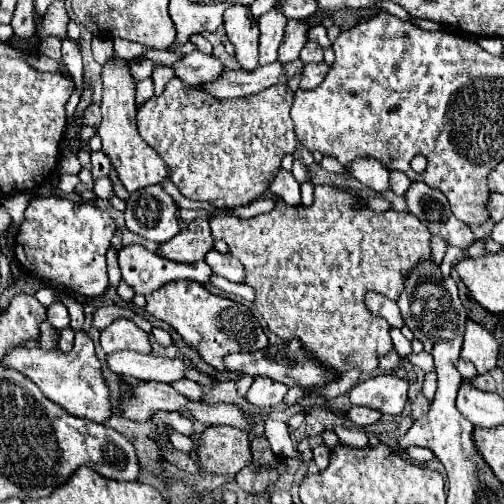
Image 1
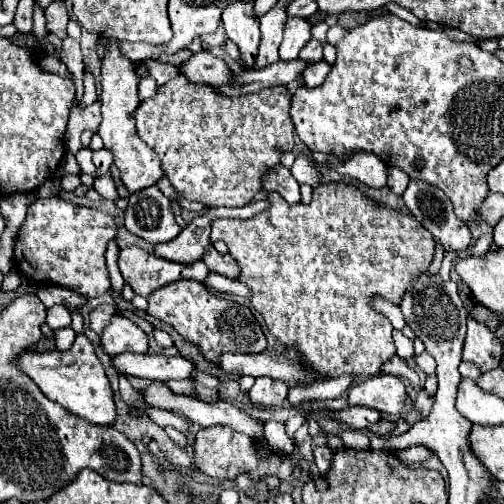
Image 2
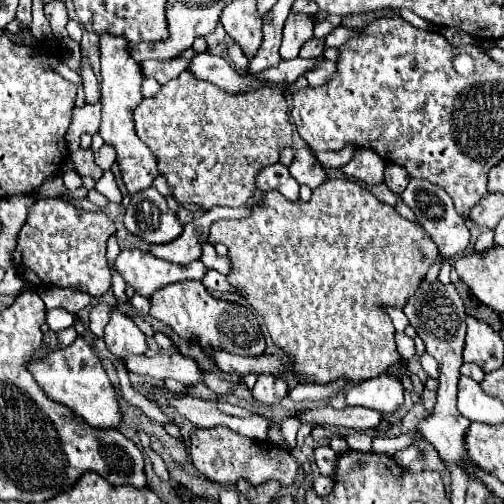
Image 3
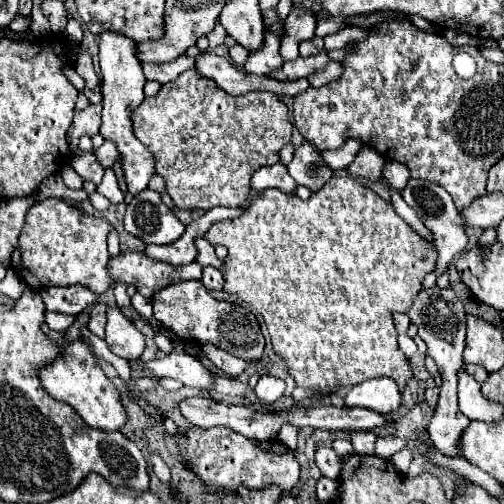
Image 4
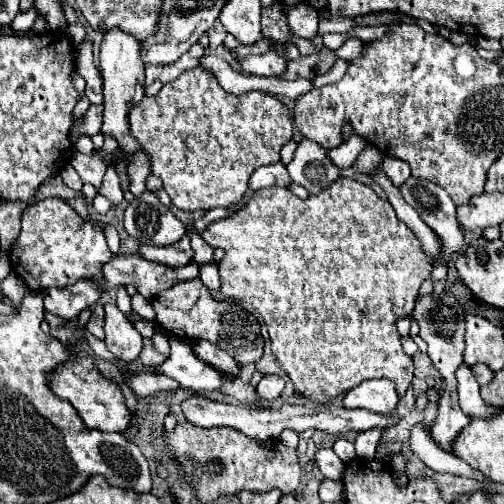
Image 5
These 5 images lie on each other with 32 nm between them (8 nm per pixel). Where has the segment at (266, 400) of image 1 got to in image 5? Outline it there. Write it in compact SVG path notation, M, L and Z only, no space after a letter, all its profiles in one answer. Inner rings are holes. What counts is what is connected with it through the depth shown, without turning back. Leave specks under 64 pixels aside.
M272 374L262 376L262 380L256 386L256 394L262 400L276 400L276 398L280 398L282 390L284 390L284 380L280 376L272 376Z

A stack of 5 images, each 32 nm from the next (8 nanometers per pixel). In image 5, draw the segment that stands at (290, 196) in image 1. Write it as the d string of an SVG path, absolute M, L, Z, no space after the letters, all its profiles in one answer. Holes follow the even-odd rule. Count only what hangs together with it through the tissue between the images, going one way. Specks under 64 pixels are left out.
M280 161L270 166L260 166L252 178L250 178L250 192L270 188L270 186L280 186L280 188L290 188L292 179L290 178L287 168Z

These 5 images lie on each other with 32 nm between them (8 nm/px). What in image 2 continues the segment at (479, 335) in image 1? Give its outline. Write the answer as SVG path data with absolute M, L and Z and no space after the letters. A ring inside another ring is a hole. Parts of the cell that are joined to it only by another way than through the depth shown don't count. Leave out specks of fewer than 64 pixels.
M468 318L468 332L464 340L462 360L474 362L478 370L484 374L500 366L500 358L502 358L502 342L482 322Z

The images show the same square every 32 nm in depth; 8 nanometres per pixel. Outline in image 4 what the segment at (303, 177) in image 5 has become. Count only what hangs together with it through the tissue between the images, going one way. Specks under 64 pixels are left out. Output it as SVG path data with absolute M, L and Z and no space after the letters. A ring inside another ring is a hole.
M304 142L294 152L294 160L288 164L288 172L298 184L310 188L312 192L322 188L332 178L332 170L322 162L320 152L316 152L316 148L312 148L308 142Z

